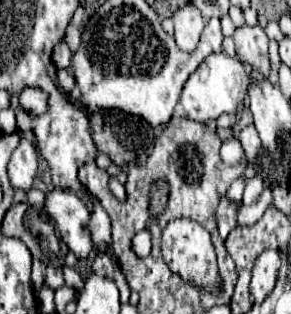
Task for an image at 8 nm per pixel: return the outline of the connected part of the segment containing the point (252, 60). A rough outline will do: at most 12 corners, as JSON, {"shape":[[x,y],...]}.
{"shape":[[260,26],[234,32],[236,60],[270,74],[268,36]]}

